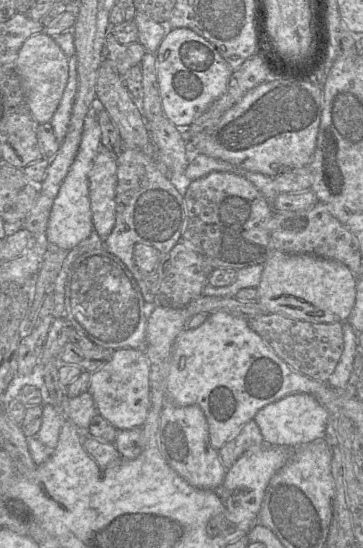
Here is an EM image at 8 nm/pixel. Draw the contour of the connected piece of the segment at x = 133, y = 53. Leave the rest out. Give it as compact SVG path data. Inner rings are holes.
M111 32L106 33L103 58L108 58L113 62L114 68L121 76L125 75L131 67L140 65L145 53L140 43L121 44Z

